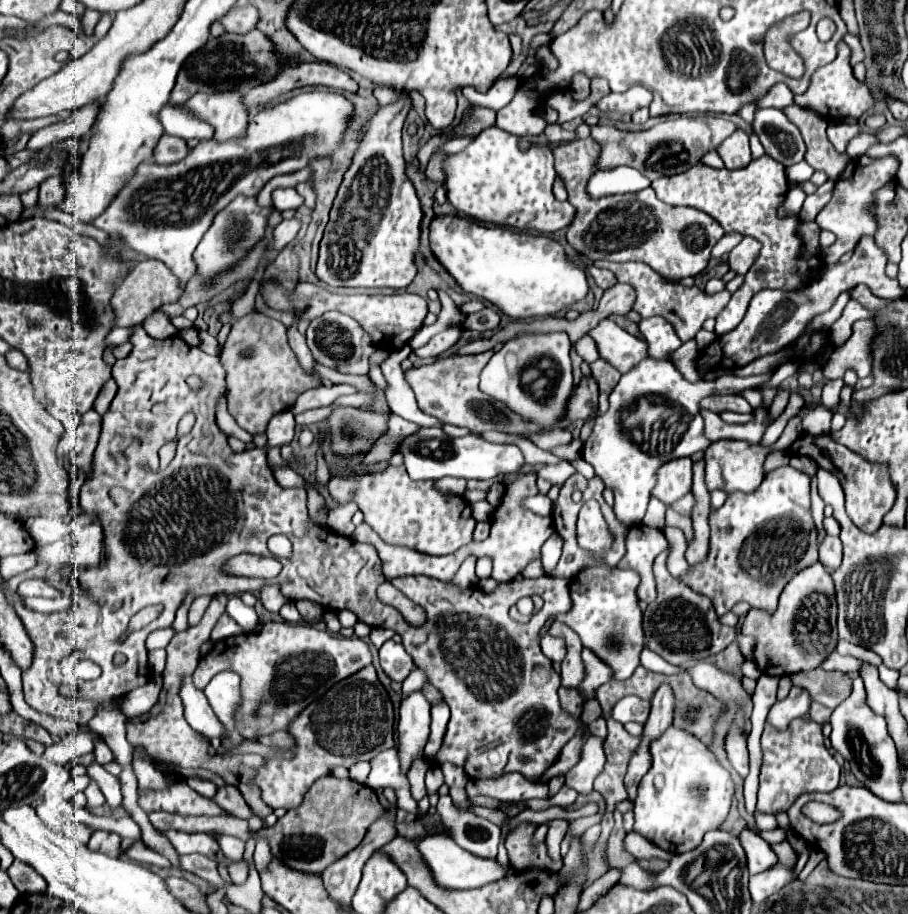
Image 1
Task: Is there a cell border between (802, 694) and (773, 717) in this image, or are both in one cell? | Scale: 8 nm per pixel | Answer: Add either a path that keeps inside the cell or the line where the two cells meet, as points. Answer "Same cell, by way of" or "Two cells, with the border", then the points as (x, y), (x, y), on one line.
Same cell, by way of (792, 711)

